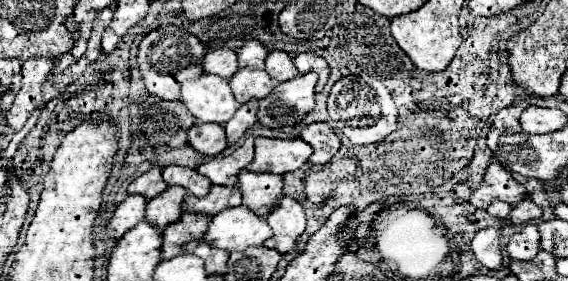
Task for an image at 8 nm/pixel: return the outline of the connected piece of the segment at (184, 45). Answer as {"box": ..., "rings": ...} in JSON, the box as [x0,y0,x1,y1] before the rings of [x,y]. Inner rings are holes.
{"box":[138,24,206,100],"rings":[[[164,24],[144,34],[144,38],[138,44],[138,70],[146,84],[146,90],[162,100],[178,100],[182,82],[194,80],[202,74],[200,60],[204,52],[206,48],[202,46],[202,42],[198,42],[196,36],[172,24]]]}

